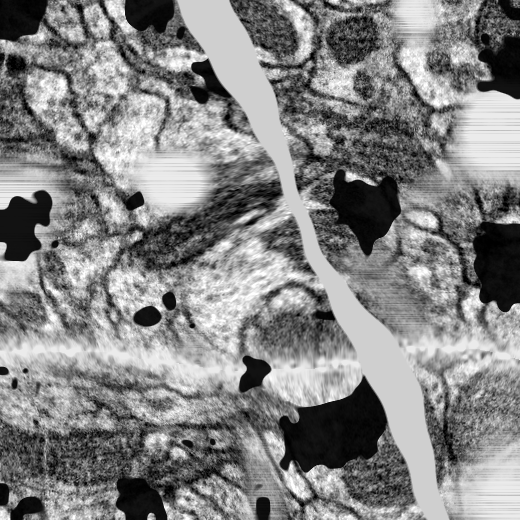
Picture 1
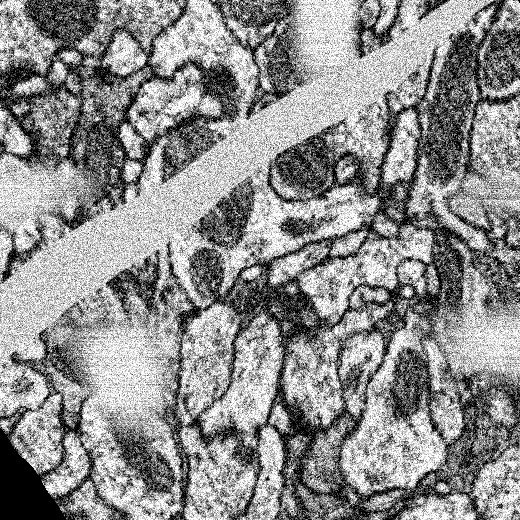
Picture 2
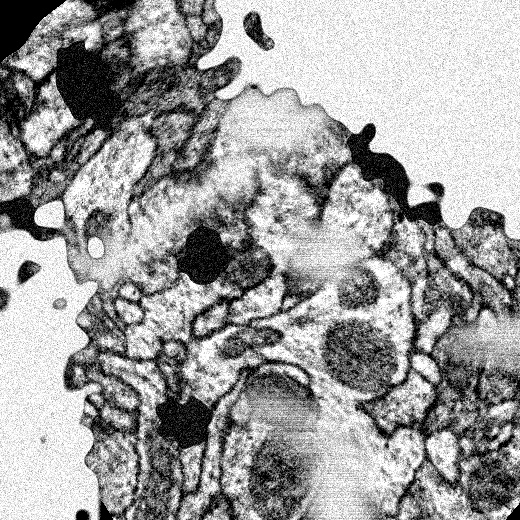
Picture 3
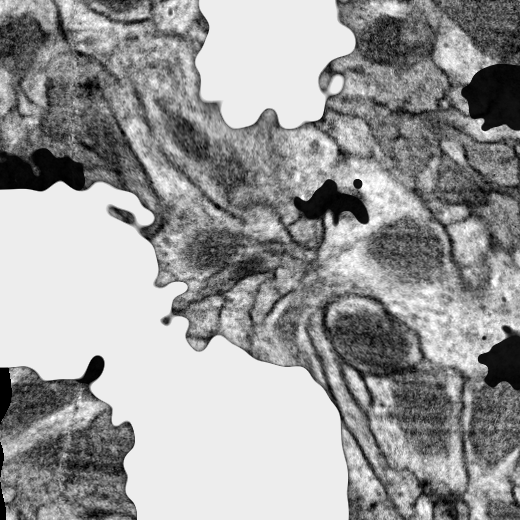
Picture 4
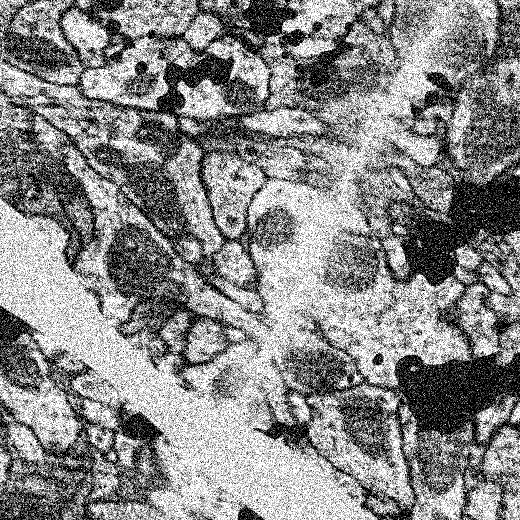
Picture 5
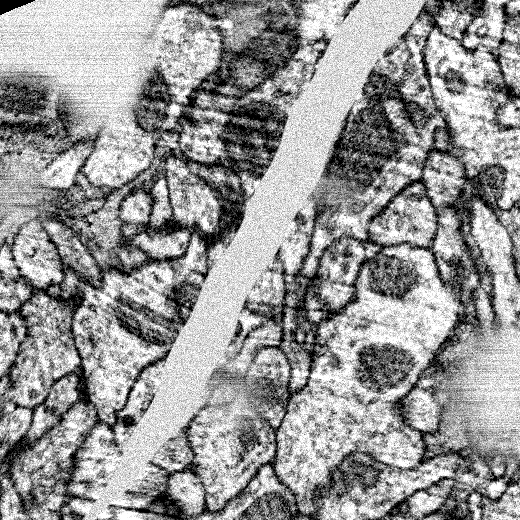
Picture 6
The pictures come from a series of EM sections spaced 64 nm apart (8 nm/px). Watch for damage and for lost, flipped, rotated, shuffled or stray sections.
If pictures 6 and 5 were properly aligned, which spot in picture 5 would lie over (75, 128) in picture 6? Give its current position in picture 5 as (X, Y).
(0, 439)

